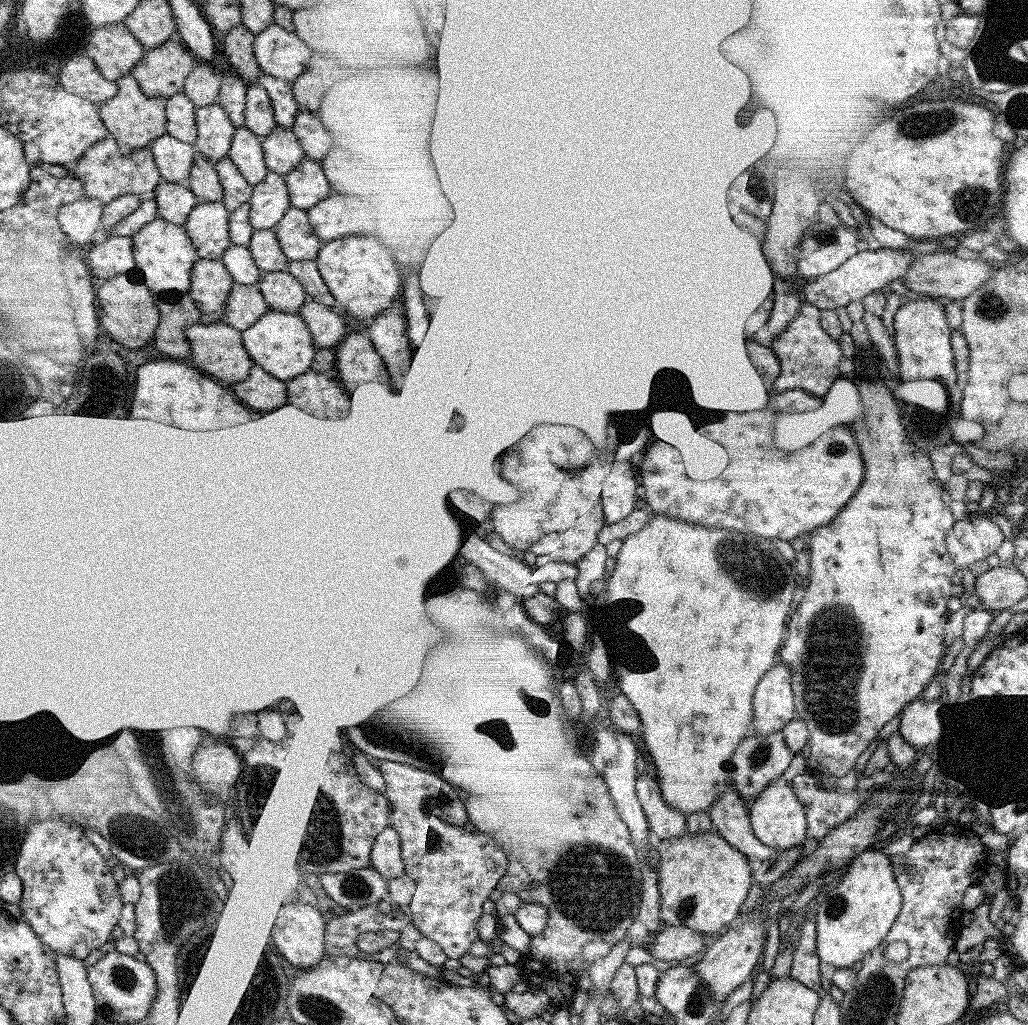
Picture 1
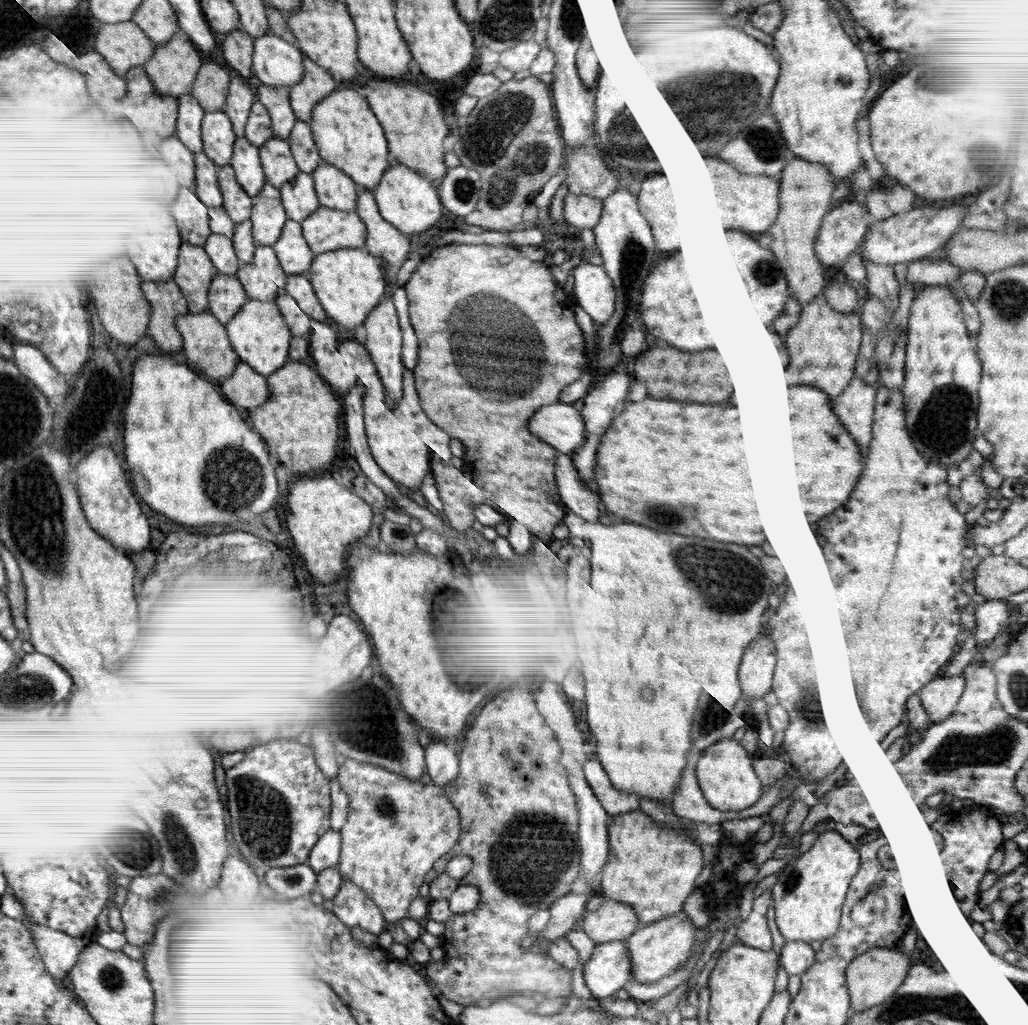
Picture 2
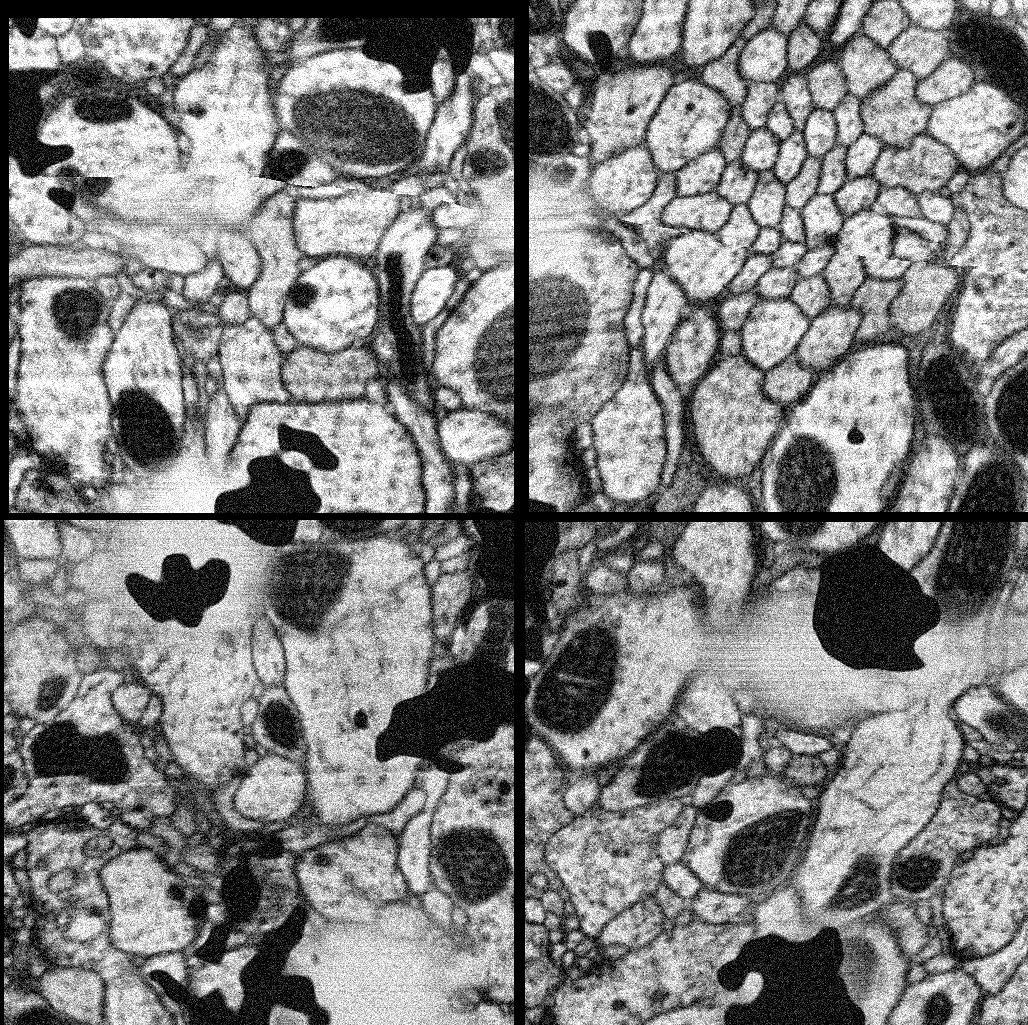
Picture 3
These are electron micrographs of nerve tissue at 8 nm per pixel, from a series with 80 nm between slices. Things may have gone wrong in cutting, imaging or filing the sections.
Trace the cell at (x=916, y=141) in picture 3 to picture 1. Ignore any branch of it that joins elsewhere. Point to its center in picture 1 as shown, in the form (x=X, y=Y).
(x=106, y=175)

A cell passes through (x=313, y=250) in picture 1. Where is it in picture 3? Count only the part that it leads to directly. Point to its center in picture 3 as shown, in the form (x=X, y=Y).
(x=738, y=236)

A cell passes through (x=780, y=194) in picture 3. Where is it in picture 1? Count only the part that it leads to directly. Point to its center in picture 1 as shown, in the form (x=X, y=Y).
(x=268, y=204)

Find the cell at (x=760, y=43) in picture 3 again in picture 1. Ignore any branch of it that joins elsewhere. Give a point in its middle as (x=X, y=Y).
(x=281, y=54)

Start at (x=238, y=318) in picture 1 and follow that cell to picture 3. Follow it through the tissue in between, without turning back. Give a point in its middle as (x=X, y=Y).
(x=813, y=294)

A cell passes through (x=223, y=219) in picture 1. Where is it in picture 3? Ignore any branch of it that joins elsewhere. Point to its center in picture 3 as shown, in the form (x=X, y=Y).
(x=823, y=220)

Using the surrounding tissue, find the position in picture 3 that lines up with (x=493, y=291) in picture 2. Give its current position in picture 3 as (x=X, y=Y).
(x=545, y=275)

